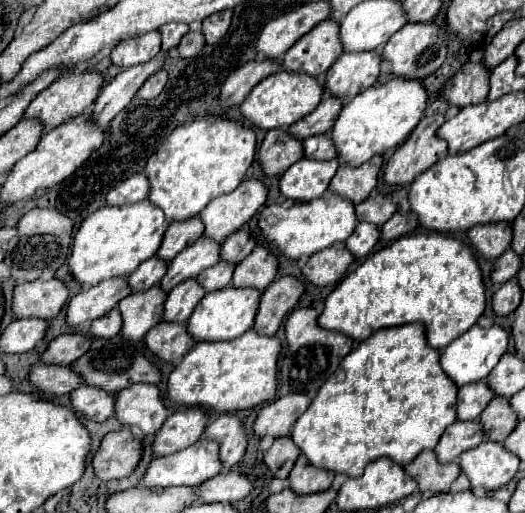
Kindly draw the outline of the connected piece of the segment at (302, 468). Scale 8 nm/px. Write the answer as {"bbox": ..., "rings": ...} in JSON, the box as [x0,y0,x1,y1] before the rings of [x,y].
{"bbox":[290,454,334,494],"rings":[[[304,454],[298,456],[292,472],[290,472],[290,486],[298,494],[308,494],[308,492],[320,492],[328,490],[334,480],[334,472],[322,470],[312,466]]]}

